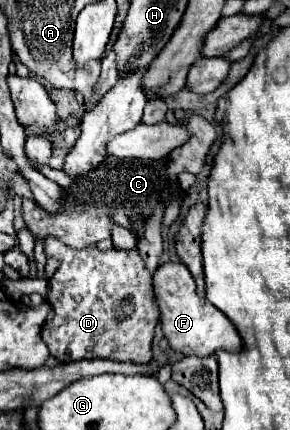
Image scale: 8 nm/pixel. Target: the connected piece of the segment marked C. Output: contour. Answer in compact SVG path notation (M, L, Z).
M103 161L99 167L91 169L89 175L81 175L79 181L71 185L71 189L63 191L61 197L61 211L49 213L39 203L31 199L23 199L23 219L27 229L35 237L57 237L69 247L89 247L103 239L111 239L111 227L117 225L113 217L105 211L113 211L123 207L125 213L131 213L133 207L137 209L139 217L149 217L153 209L161 205L169 205L169 179L167 179L167 163L163 161Z

